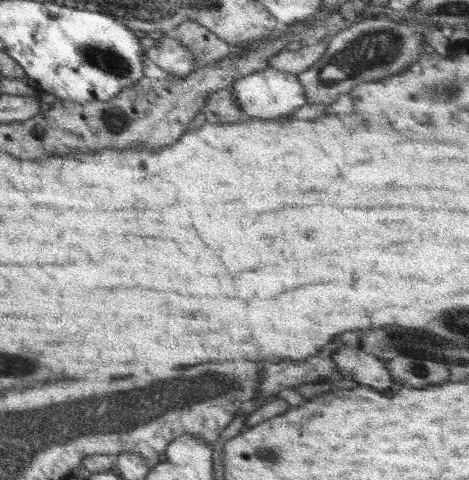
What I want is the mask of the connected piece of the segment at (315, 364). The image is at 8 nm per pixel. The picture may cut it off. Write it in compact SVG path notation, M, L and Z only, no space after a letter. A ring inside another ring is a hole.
M346 332L342 336L334 336L326 346L308 358L297 360L282 360L264 368L259 382L259 398L267 401L281 390L298 387L300 384L321 382L324 377L336 372L331 356L342 347L354 350L360 348L360 332Z

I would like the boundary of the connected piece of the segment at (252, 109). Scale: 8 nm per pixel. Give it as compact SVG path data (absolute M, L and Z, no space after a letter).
M272 67L244 76L242 80L235 82L229 90L241 111L246 113L249 118L283 118L294 112L296 108L308 104L305 86L301 84L298 76Z

